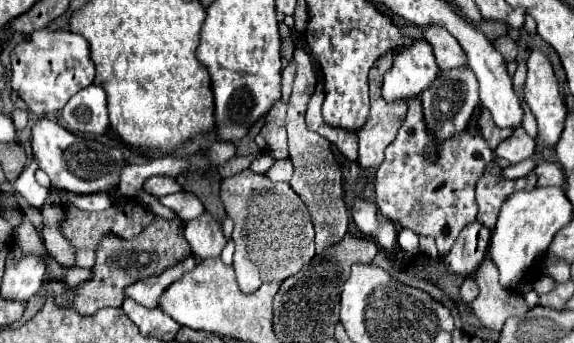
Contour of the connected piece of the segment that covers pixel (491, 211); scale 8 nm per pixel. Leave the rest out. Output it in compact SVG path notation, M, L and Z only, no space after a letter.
M488 166L476 188L476 204L478 204L476 220L490 230L494 230L500 206L506 202L506 198L512 192L530 190L536 186L536 176L532 176L532 174L520 178L520 180L500 180L498 172L500 172L498 166Z

